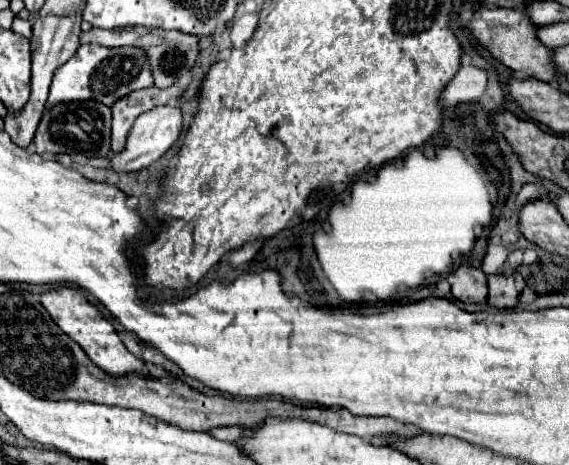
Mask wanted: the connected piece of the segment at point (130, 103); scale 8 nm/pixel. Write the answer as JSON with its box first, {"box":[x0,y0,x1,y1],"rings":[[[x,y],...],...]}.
{"box":[111,87,185,151],"rings":[[[149,87],[149,89],[141,89],[141,91],[133,91],[125,97],[121,97],[117,103],[113,103],[113,135],[111,135],[111,149],[123,151],[125,149],[125,139],[137,119],[137,115],[149,111],[151,107],[157,105],[165,105],[165,103],[175,103],[181,101],[185,93],[185,87],[167,87],[167,89],[157,89],[157,87]]]}

